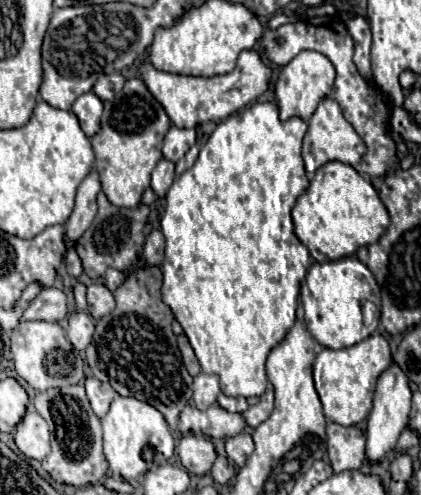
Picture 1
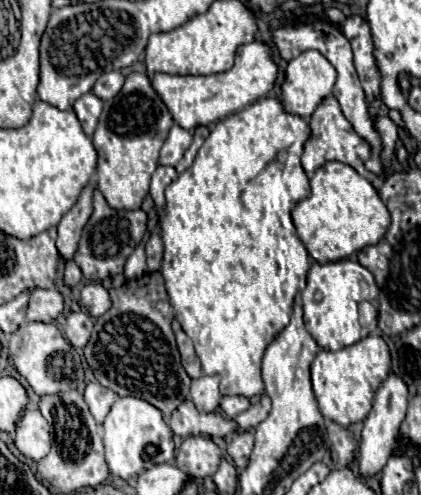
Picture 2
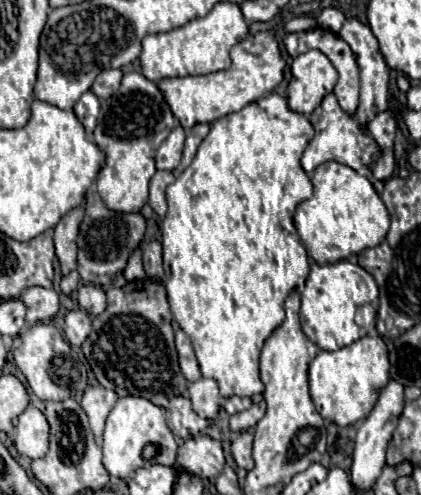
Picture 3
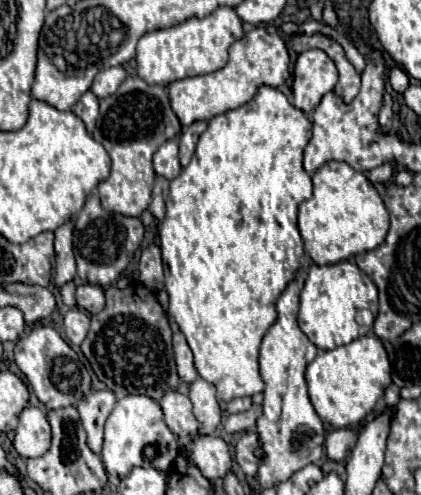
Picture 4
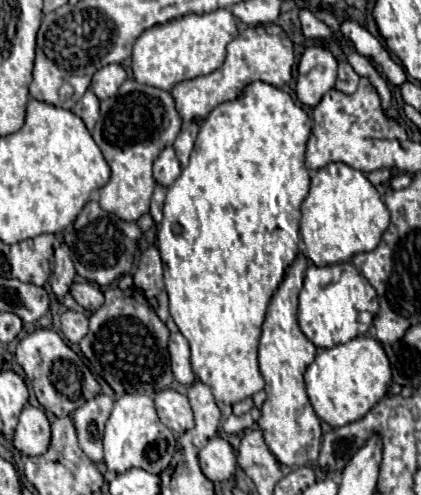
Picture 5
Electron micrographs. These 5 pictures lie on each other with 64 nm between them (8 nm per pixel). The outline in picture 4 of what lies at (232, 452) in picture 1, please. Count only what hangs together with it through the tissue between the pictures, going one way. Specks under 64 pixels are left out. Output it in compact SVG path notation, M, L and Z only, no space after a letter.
M258 432L242 434L236 444L236 462L246 476L256 476L258 466L262 464L262 456L258 456L258 448L260 448Z

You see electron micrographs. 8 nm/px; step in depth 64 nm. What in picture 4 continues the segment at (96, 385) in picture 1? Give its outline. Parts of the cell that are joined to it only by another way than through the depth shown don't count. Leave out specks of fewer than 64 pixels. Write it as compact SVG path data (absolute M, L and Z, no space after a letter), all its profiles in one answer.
M94 390L88 396L84 396L84 400L80 400L80 404L76 406L82 426L86 430L88 436L88 448L94 454L102 452L102 432L104 432L104 422L108 418L108 414L112 412L116 404L116 398L110 390Z

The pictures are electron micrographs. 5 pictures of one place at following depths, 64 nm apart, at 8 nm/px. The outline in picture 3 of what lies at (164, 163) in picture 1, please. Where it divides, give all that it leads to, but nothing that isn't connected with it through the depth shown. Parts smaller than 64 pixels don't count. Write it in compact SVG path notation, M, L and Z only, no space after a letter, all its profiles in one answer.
M156 172L150 182L150 200L148 204L152 210L162 218L166 214L166 188L172 184L174 174L172 172Z

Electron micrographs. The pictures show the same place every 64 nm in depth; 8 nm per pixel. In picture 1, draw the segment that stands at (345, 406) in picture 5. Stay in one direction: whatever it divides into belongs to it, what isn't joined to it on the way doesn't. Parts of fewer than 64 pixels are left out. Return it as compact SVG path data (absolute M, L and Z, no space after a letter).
M372 334L350 348L342 348L342 350L324 348L314 360L314 386L320 396L324 416L340 426L354 426L366 420L372 408L378 376L390 364L392 364L390 346L380 334Z

